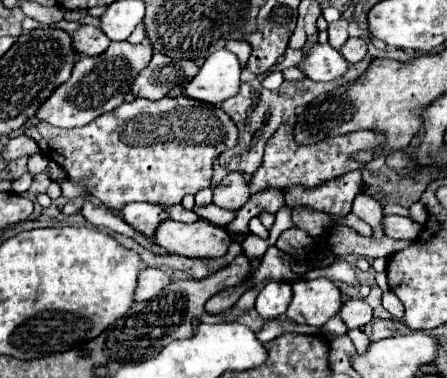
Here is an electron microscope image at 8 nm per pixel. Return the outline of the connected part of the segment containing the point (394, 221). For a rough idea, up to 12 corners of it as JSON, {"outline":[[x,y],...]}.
{"outline":[[384,217],[386,235],[414,241],[422,225],[408,217]]}

